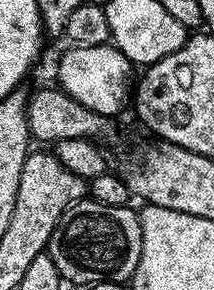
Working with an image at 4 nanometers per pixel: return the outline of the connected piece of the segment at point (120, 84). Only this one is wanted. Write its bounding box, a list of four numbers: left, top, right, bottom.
[58,44,134,118]

